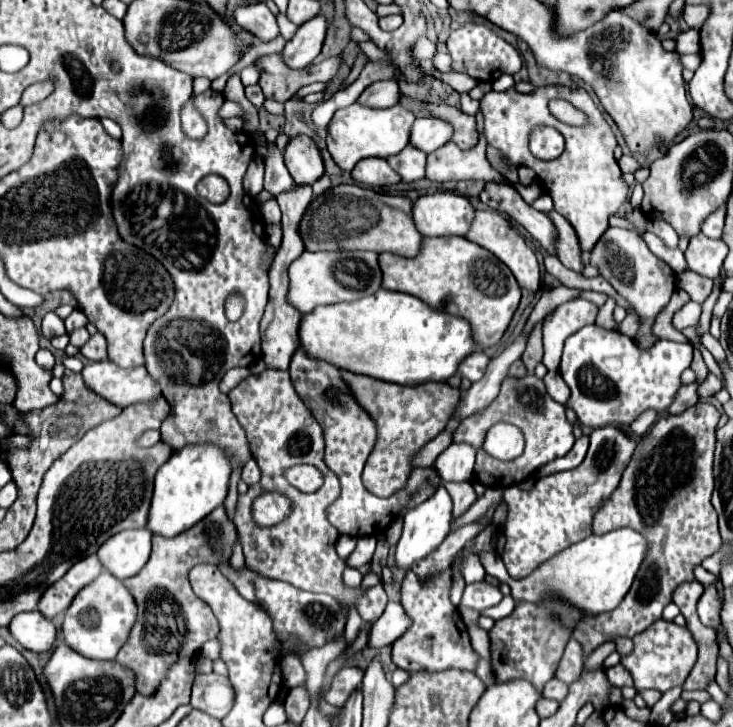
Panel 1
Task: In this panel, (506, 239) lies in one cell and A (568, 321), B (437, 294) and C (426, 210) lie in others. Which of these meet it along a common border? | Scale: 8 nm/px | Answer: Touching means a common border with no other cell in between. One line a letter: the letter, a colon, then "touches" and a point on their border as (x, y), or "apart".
A: apart
B: touches (496, 258)
C: touches (472, 221)

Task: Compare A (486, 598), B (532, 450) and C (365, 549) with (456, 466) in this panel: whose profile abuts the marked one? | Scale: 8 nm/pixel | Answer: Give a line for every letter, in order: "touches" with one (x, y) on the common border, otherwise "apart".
A: apart
B: touches (475, 455)
C: apart

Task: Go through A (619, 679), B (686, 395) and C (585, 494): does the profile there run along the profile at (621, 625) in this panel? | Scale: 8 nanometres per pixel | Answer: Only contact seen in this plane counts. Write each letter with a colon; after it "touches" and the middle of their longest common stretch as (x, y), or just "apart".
A: apart
B: touches (684, 410)
C: touches (615, 488)

